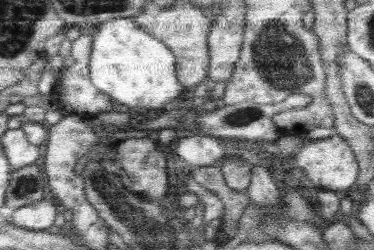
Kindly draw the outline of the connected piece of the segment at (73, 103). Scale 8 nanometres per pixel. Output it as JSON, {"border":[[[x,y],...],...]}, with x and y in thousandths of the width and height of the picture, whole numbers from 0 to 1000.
{"border":[[[214,140],[190,164],[190,228],[198,256],[182,268],[168,308],[139,332],[136,388],[160,428],[187,428],[206,464],[251,468],[254,456],[324,436],[291,380],[270,372],[243,332],[238,232],[246,192],[246,140]]]}

